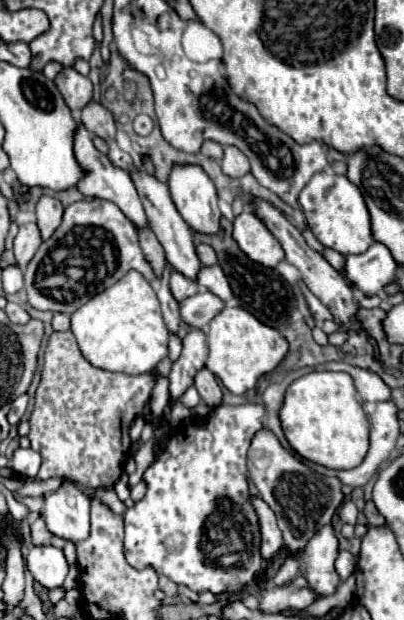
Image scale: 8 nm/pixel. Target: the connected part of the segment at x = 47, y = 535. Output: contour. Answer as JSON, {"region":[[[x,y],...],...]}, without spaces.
{"region":[[[39,516],[31,522],[31,538],[33,538],[33,544],[55,544],[57,548],[63,548],[67,544],[67,540],[51,534],[45,526],[45,520]]]}

